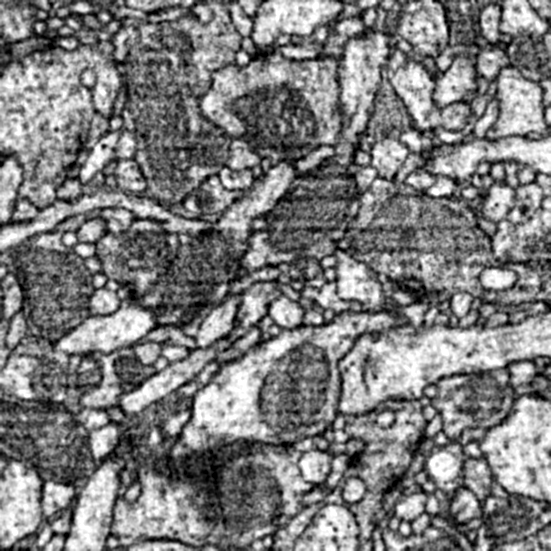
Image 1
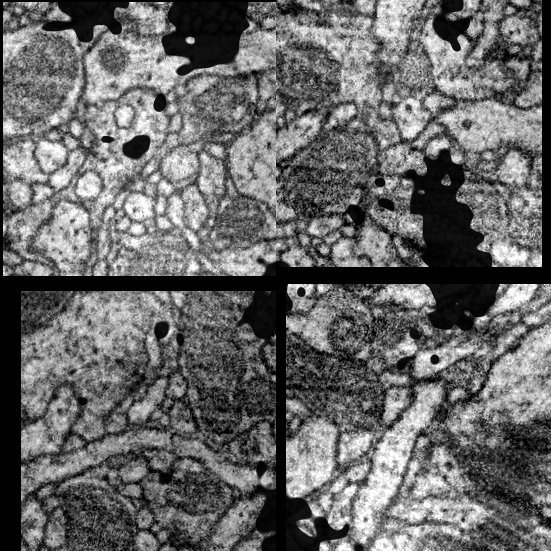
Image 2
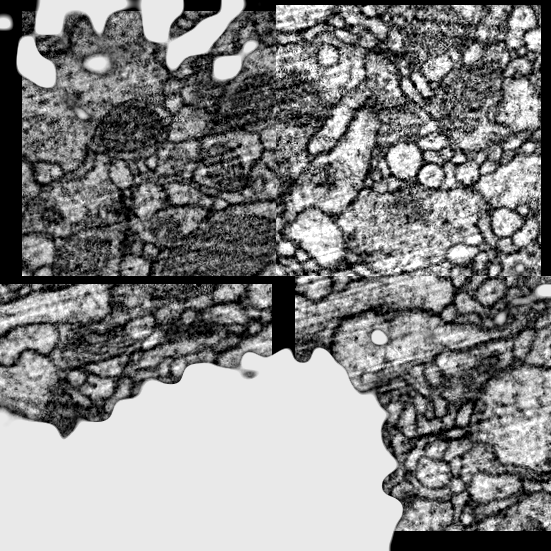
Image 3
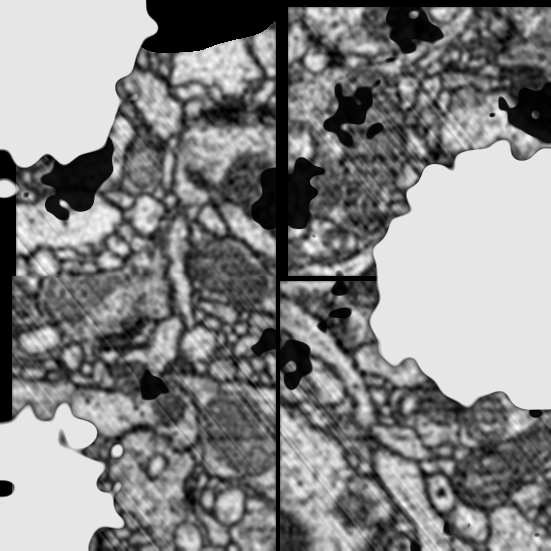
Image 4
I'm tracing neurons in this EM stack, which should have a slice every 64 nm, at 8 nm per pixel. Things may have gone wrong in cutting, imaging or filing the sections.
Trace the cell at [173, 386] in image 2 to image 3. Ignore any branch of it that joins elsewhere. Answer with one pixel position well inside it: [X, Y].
[289, 92]

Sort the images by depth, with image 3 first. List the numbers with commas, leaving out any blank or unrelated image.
3, 1, 2, 4

